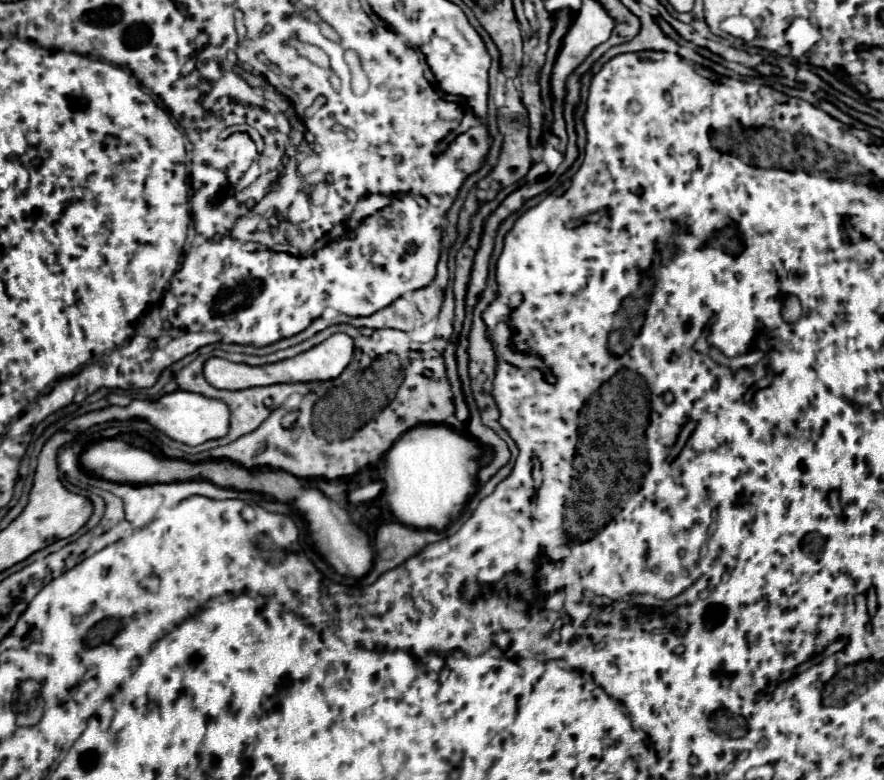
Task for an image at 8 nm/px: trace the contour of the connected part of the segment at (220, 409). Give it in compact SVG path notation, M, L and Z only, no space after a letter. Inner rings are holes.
M174 391L162 395L158 401L132 401L128 407L116 407L116 419L146 419L156 429L164 431L174 441L186 445L200 445L210 439L226 435L230 429L230 409L222 399L210 399L192 391Z

